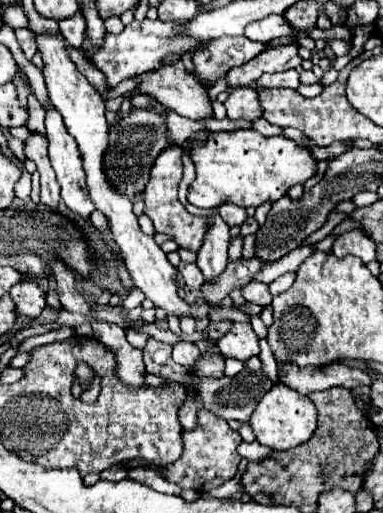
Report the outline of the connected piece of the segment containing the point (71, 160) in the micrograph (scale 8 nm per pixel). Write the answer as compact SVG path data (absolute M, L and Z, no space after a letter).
M48 105L46 107L46 135L48 135L48 141L50 141L50 147L48 147L48 153L50 153L50 163L56 171L56 177L58 177L58 183L62 187L62 199L64 203L78 215L82 217L90 217L90 213L96 209L94 203L90 201L88 197L88 187L86 187L86 175L84 175L84 169L82 169L82 159L80 159L80 151L76 147L76 141L72 139L72 135L66 131L64 123L62 123L62 115L52 107Z

